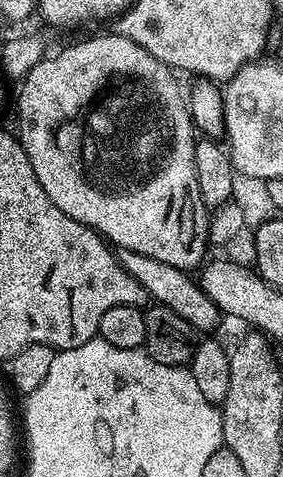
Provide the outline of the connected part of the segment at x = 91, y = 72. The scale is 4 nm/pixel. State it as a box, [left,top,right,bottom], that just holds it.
[17,32,210,272]

